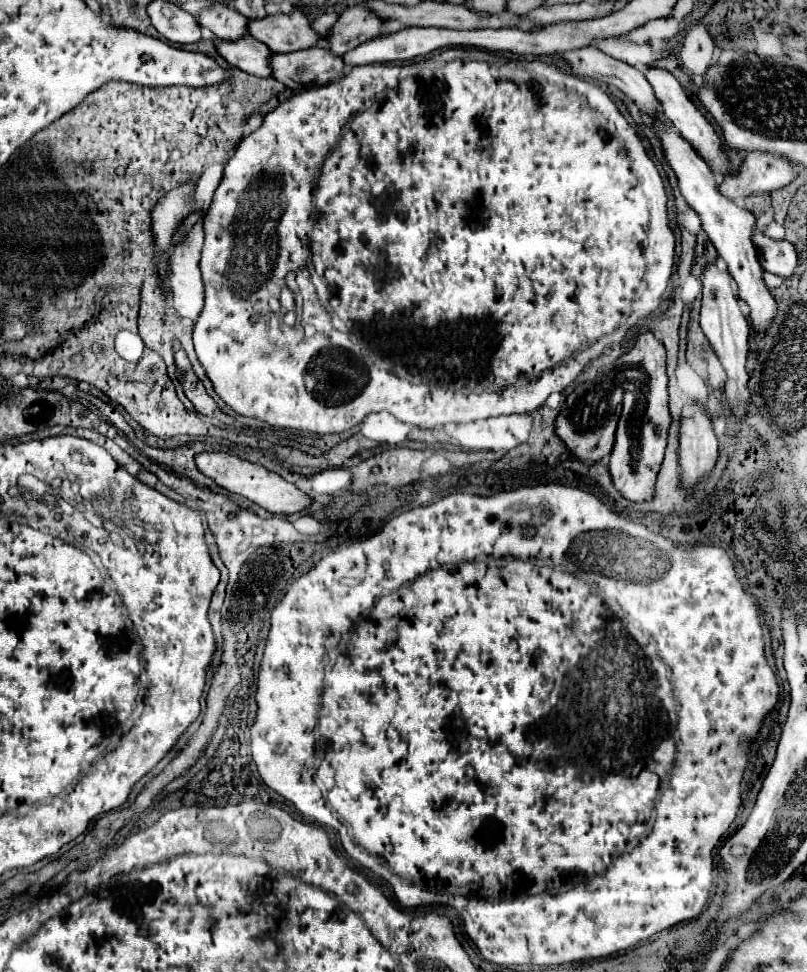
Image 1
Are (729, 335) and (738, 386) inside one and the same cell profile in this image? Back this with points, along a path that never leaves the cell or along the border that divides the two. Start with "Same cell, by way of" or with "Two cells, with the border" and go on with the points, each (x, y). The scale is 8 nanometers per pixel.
Same cell, by way of (738, 366)

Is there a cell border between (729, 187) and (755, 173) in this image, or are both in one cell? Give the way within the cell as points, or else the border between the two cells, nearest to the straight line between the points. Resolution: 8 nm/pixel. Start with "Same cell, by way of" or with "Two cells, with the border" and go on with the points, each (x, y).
Same cell, by way of (742, 181)

